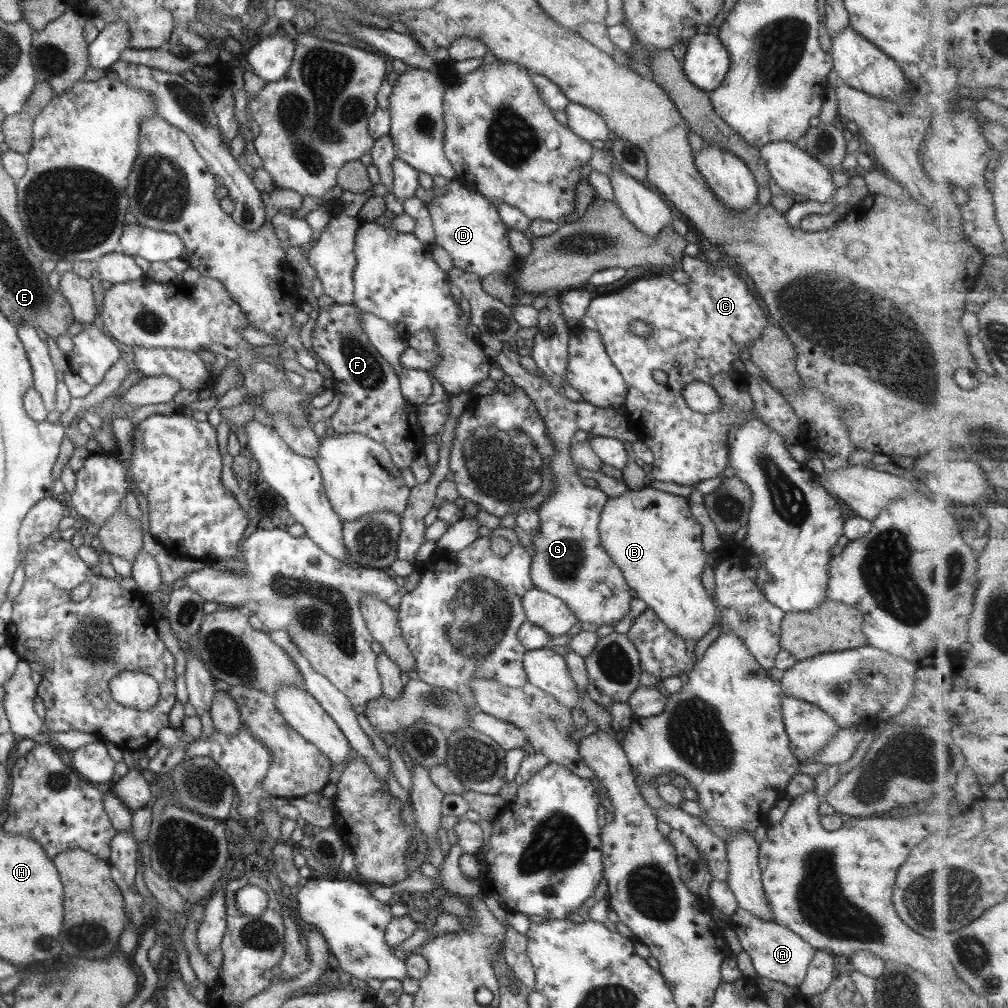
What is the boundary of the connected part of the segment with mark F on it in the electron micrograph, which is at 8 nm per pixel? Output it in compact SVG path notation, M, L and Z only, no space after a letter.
M334 304L319 308L315 325L310 331L312 342L311 355L324 362L331 370L332 390L339 395L339 404L334 413L327 419L327 426L336 434L359 433L378 442L391 457L393 464L400 470L409 468L416 455L423 453L423 434L418 423L417 406L405 402L399 389L398 376L393 367L373 348L366 334L361 330L358 321L358 310L353 304Z

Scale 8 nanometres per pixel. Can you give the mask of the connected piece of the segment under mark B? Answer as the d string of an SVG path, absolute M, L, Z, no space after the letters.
M650 486L642 488L641 490L634 491L629 489L623 494L616 497L608 497L605 504L602 506L599 520L598 520L598 537L600 545L603 550L607 553L607 556L613 561L613 564L621 571L627 587L633 597L639 598L649 608L662 624L667 626L667 629L671 630L675 636L679 638L691 639L697 642L705 633L707 633L713 625L717 622L717 610L712 604L710 597L705 594L701 585L700 574L705 566L709 566L711 569L716 566L716 554L713 552L705 554L702 551L702 528L701 525L693 518L691 514L687 499L679 495L673 495L661 490L655 490Z

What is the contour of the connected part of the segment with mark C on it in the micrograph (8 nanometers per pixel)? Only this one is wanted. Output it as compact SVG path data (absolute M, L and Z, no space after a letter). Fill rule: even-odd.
M685 255L680 260L678 267L687 274L687 278L689 278L687 283L678 284L673 281L670 276L662 276L656 271L645 276L640 276L627 287L618 290L618 292L606 295L596 295L593 297L589 301L585 314L581 317L580 323L585 330L594 330L599 333L606 355L610 358L613 366L617 369L617 372L619 372L620 377L623 379L625 387L627 387L627 394L624 395L624 401L622 402L622 405L625 408L624 417L627 420L627 428L633 434L636 434L638 440L643 442L653 454L653 462L651 463L649 478L657 480L657 482L675 482L675 484L683 484L683 486L693 486L696 482L701 482L701 480L709 480L710 478L720 476L722 472L728 468L728 432L734 424L741 424L754 415L754 406L750 395L747 393L747 376L739 369L738 358L739 354L744 349L749 349L750 346L758 340L762 330L768 325L768 322L767 318L763 315L757 300L751 295L745 282L737 276L737 272L733 270L732 265L727 265L723 262L718 264L707 264L701 255L693 258ZM634 320L640 320L650 328L649 334L646 337L638 337L637 335L632 335L630 333L630 322L633 322ZM655 370L661 370L661 372L667 376L667 382L665 382L665 384L657 384L657 382L655 382L651 375ZM693 381L708 384L708 386L717 394L717 397L720 400L720 407L716 411L711 411L709 414L701 414L689 410L689 407L683 400L682 391L686 385Z

